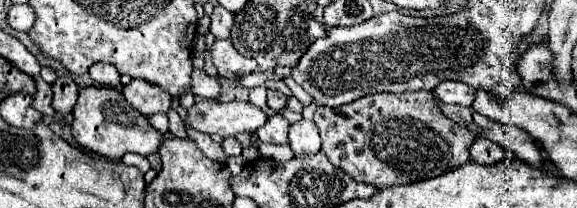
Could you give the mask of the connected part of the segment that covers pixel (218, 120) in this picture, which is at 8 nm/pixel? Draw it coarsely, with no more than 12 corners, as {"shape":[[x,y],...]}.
{"shape":[[200,100],[188,124],[206,134],[254,134],[268,114],[250,102]]}

